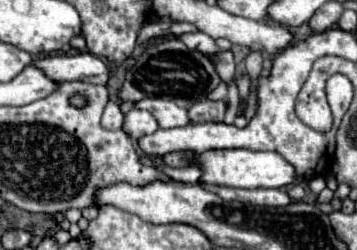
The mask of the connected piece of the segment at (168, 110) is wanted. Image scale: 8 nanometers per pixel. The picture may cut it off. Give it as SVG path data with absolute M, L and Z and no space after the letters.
M149 97L143 99L139 103L135 103L137 109L147 109L155 115L155 119L159 121L161 129L171 129L171 127L185 127L189 125L189 113L187 109L175 105L169 99L161 99L161 97Z

